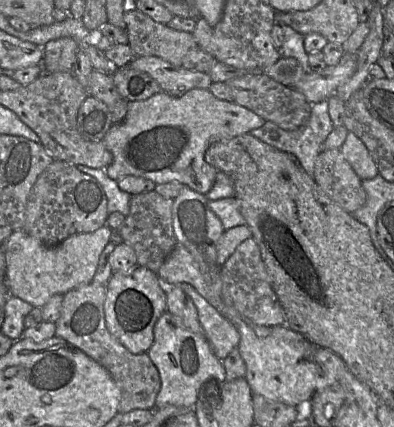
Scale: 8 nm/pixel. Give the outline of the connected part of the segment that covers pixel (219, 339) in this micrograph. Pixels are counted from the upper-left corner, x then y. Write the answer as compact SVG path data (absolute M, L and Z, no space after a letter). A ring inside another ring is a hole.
M187 283L166 284L179 286L190 298L197 308L198 319L204 330L214 355L225 359L240 342L240 333L237 328L222 316L205 298L203 298L191 285Z

